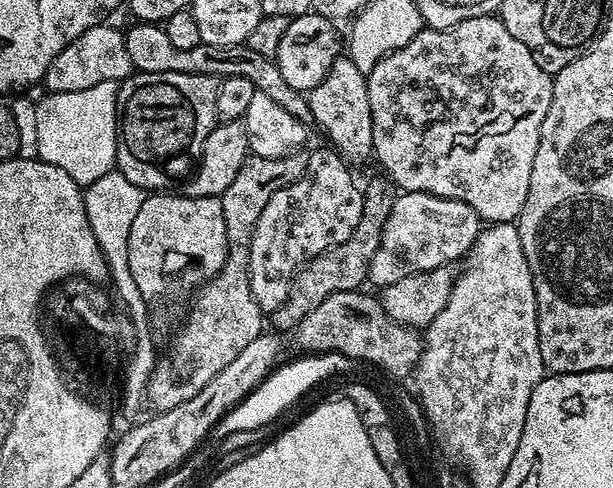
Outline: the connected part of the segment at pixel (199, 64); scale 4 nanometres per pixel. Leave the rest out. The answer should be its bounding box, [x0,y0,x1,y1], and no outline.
[125,21,311,122]

